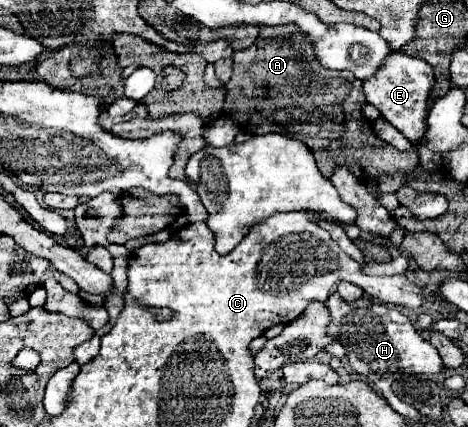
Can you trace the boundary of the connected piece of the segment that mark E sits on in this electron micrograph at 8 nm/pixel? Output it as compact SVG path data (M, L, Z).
M391 53L383 59L379 69L363 79L363 91L367 97L367 103L377 107L393 127L397 127L411 143L419 143L427 131L427 95L431 91L431 85L435 75L423 59L409 57L403 53Z

